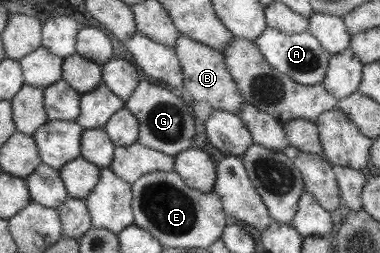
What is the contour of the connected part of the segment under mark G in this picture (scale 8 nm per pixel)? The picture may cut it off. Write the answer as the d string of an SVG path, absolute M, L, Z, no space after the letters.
M151 79L143 80L134 90L125 107L139 120L139 142L142 145L176 157L182 150L189 150L192 137L196 135L196 121L188 111L186 101L176 94L175 89Z

